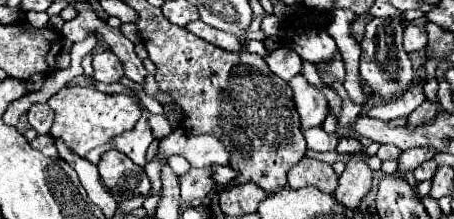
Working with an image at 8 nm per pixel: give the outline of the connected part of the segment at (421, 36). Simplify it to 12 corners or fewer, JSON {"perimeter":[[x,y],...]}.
{"perimeter":[[414,24],[404,30],[406,52],[426,46],[426,30]]}

